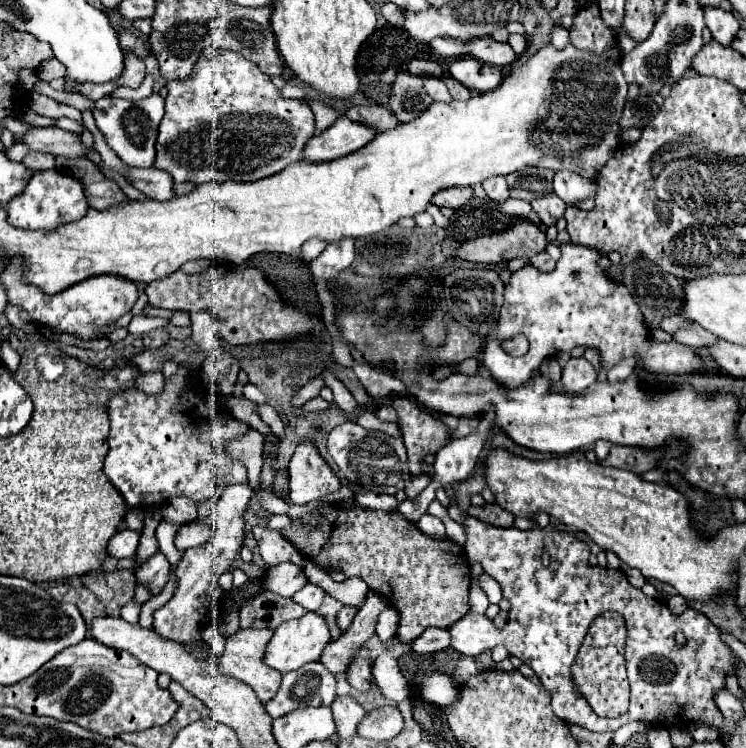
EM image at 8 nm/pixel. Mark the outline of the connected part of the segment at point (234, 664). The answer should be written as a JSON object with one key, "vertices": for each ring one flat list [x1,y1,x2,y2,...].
{"vertices":[[240,628,232,636,226,638,224,652,218,660,218,668,224,674,230,674,230,676,242,680,244,684,248,684,256,692,260,702,268,702,270,698,274,698,274,694,278,692,278,686,280,686,280,680,282,680,282,674,278,674,276,670,270,670,262,662,262,654,264,654,270,638,272,638,272,632,266,630,266,628,262,628,262,630,258,630,258,628]]}

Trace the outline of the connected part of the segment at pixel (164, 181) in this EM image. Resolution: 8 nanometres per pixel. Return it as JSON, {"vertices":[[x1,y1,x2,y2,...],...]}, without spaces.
{"vertices":[[128,168,126,170,126,180,140,190,142,194,146,194,148,198,154,200,168,200,174,196,172,192,172,178,170,174,166,174,164,170,158,168]]}

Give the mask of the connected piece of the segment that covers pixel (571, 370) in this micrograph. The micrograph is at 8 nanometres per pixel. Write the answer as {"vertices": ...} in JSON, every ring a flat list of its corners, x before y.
{"vertices":[[570,358,562,368,562,382,568,392,584,392,596,382,596,368,586,358]]}

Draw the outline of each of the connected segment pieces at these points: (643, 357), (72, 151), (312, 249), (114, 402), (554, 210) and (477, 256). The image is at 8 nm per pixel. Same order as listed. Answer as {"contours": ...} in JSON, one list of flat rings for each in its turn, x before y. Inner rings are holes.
{"contours":[[[562,244,560,250,562,250,562,258,556,262,556,268,552,272,540,272,538,268,528,264,512,272,510,282,504,286,504,304,500,308,500,318,498,318,496,328,488,330,488,338,484,346,486,348,484,362,498,382,502,382,508,388,520,386,522,382,526,382,530,376,538,372,538,366,542,360,558,352,572,352,572,348,580,344,586,348,596,348,600,352,604,370,610,370,622,358,638,356,638,366,636,366,638,372,650,372,650,374,660,374,660,376,684,376,690,372,698,372,700,358,688,346,682,346,674,340,672,342,650,342,650,336,644,326,644,318,642,318,638,304,630,298,630,292,622,284,610,280,604,274,604,270,596,264,596,260,600,258,596,250,590,250,578,244],[518,332,522,332,528,338,530,350,520,358,512,358,502,350,500,342,504,338,512,338]],[[56,126,50,128,30,128,22,142,30,150,50,152,54,156,70,156,70,158,86,158,86,148,80,142,80,136,70,134,66,130,60,130]],[[312,238,310,242,306,242,306,246,302,248,302,252,304,252,304,260,314,260,316,256,320,256,322,254,322,250,326,248,326,242,322,242,322,240,318,240,318,238]],[[178,366,176,374,166,378,160,394,150,396,136,388,122,390,108,400,106,408,110,416,110,450,104,458,104,472,130,508,156,508,174,496,188,496,194,502,206,502,218,486,242,484,248,480,244,462,232,460,226,454,226,442,246,434,250,424,230,416,226,408,206,392,204,384,196,382,184,366]],[[548,194,546,198,536,198,532,204,532,210,540,216,542,224,546,226,554,226,558,218,564,216,566,204,556,196,556,194]],[[512,218,512,226,500,234,464,242,456,256,476,264,506,264,516,256,534,256,546,248,546,236,528,220]]]}

